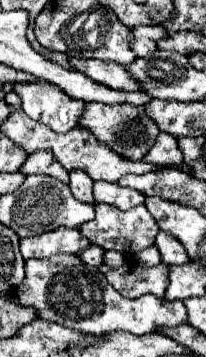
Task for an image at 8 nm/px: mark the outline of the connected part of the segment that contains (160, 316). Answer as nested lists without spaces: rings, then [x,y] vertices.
[[[59,253],[49,259],[29,259],[25,263],[25,279],[17,289],[17,297],[21,305],[35,307],[41,319],[55,321],[83,333],[109,333],[121,329],[135,335],[145,335],[187,323],[187,313],[181,299],[167,301],[155,295],[127,299],[107,283],[97,267],[83,265],[79,255],[67,253]]]

